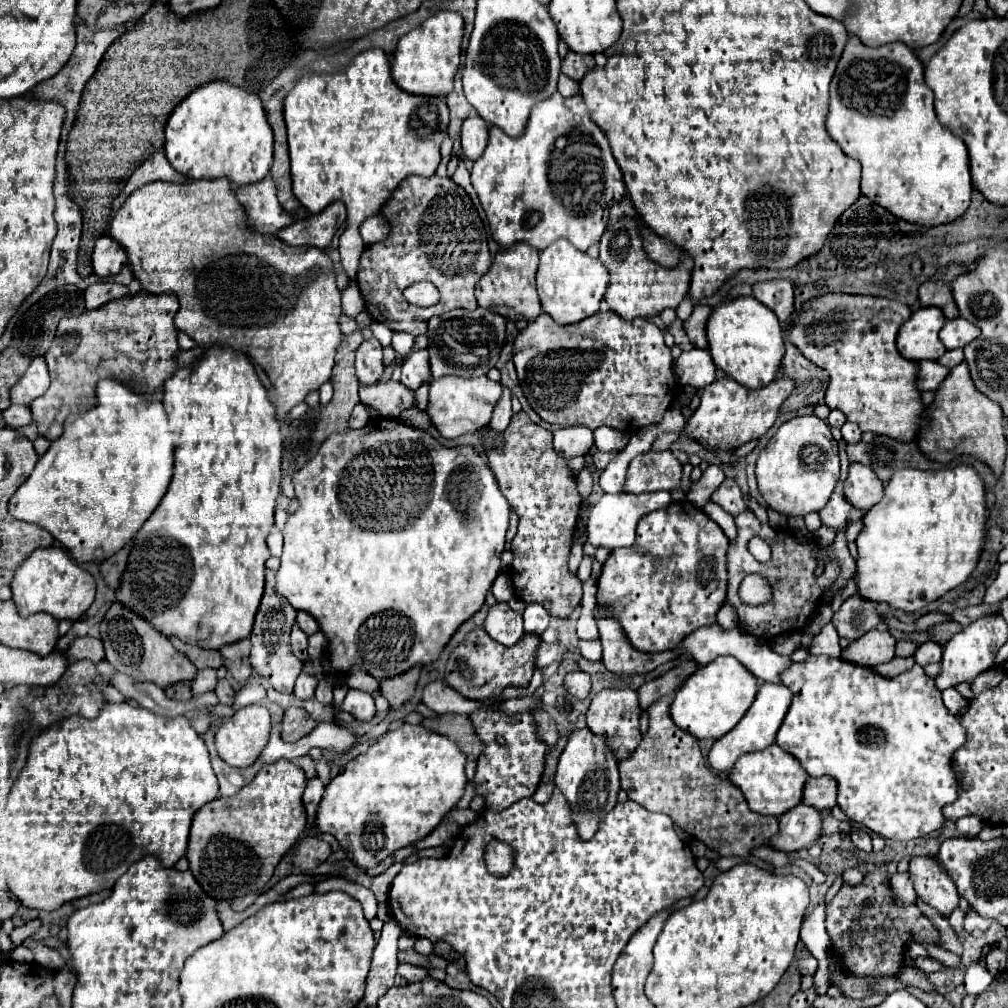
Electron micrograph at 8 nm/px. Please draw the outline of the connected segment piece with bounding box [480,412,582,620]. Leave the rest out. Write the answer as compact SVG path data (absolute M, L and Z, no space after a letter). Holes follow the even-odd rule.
M526 412L514 414L504 432L494 432L490 428L480 432L486 436L488 466L502 494L518 514L518 532L512 540L514 562L510 568L514 594L526 604L536 602L544 606L552 618L566 620L582 598L582 582L568 570L572 534L582 502L576 480L566 460L554 452L552 432L534 424ZM500 442L504 442L504 446L498 446Z

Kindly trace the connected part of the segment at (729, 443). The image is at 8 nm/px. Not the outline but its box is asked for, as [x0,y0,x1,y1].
[684,376,796,464]

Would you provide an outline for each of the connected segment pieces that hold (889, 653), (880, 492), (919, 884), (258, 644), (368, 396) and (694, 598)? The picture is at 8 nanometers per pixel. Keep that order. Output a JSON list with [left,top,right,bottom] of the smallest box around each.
[[842,630,896,668],[844,464,884,510],[910,856,958,916],[250,570,302,694],[360,382,414,418],[596,502,730,652]]

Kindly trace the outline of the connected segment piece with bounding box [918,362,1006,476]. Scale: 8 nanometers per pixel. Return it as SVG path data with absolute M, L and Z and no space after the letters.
M966 362L950 370L946 380L936 390L936 398L928 406L928 414L930 414L930 426L922 430L918 438L918 446L926 458L940 464L948 464L954 458L968 454L990 466L996 476L1002 474L1006 458L1004 414L996 402L988 400L974 388Z

